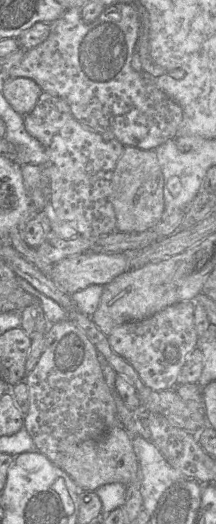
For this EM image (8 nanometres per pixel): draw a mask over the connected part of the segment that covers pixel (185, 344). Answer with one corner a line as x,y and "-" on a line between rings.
183,301
138,321
130,321
114,328
108,335
112,350
124,358
137,372
145,386
153,391
172,390
187,356
199,347
194,324
193,301

